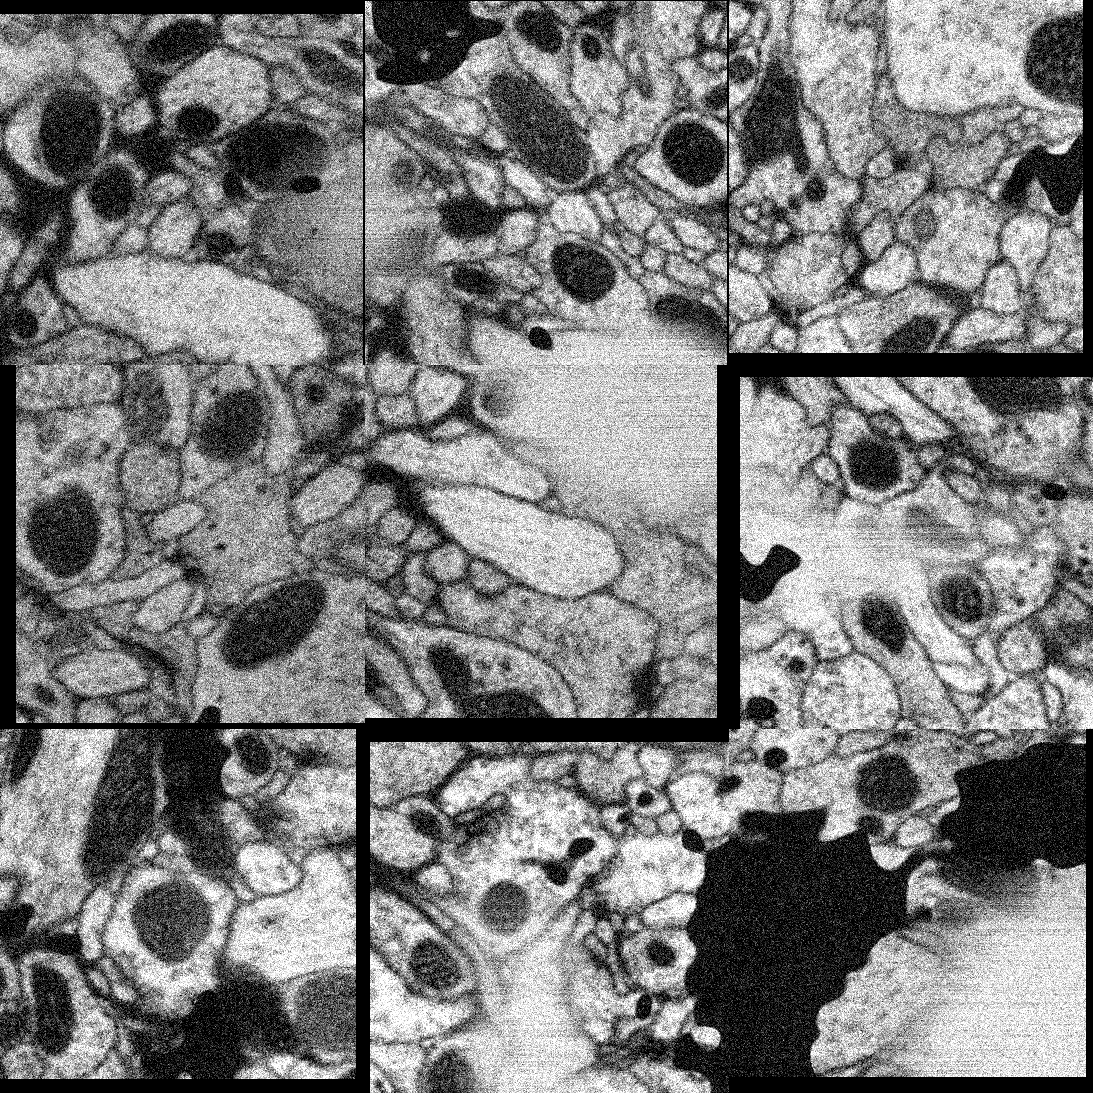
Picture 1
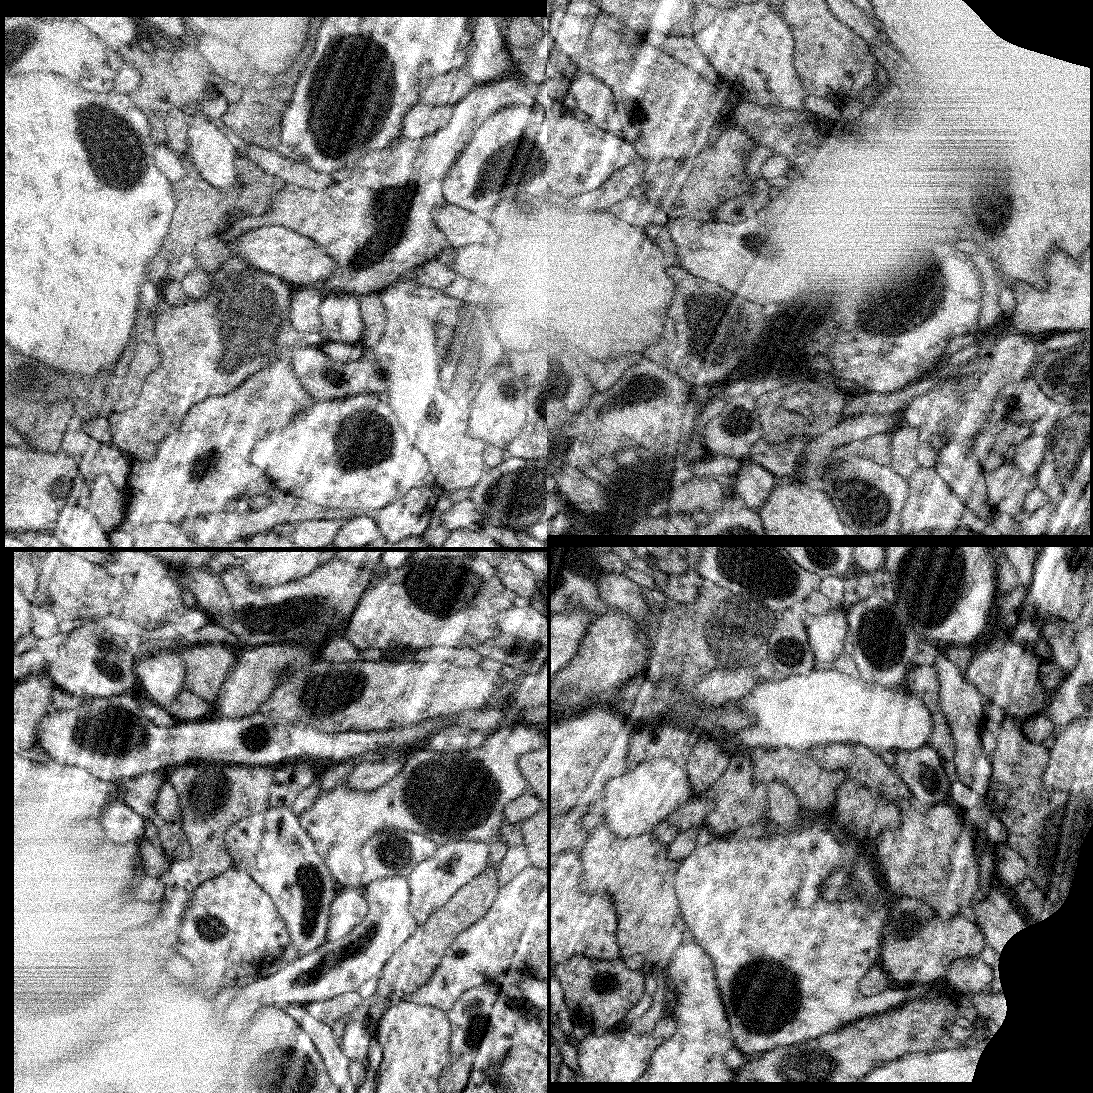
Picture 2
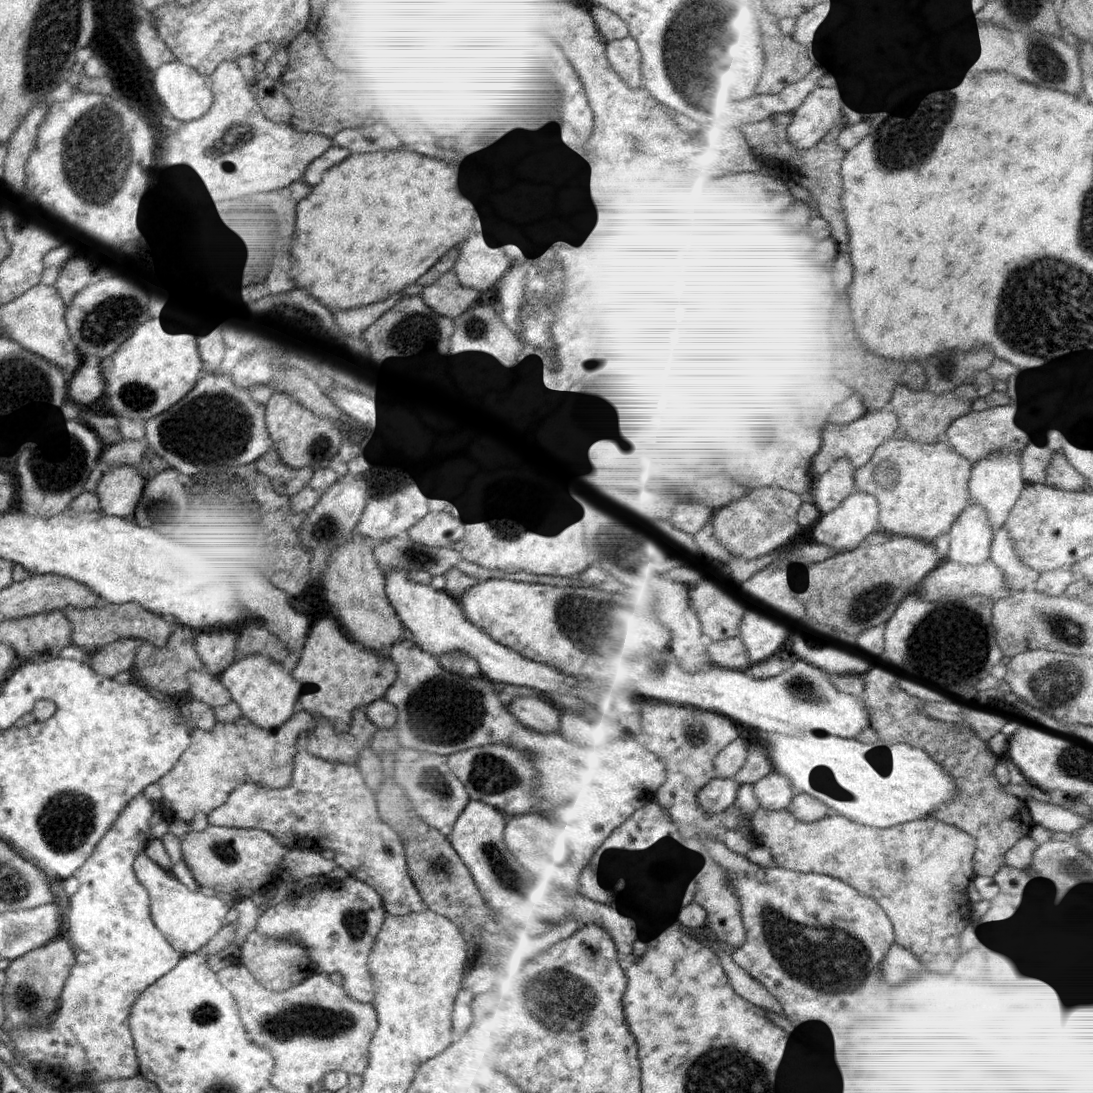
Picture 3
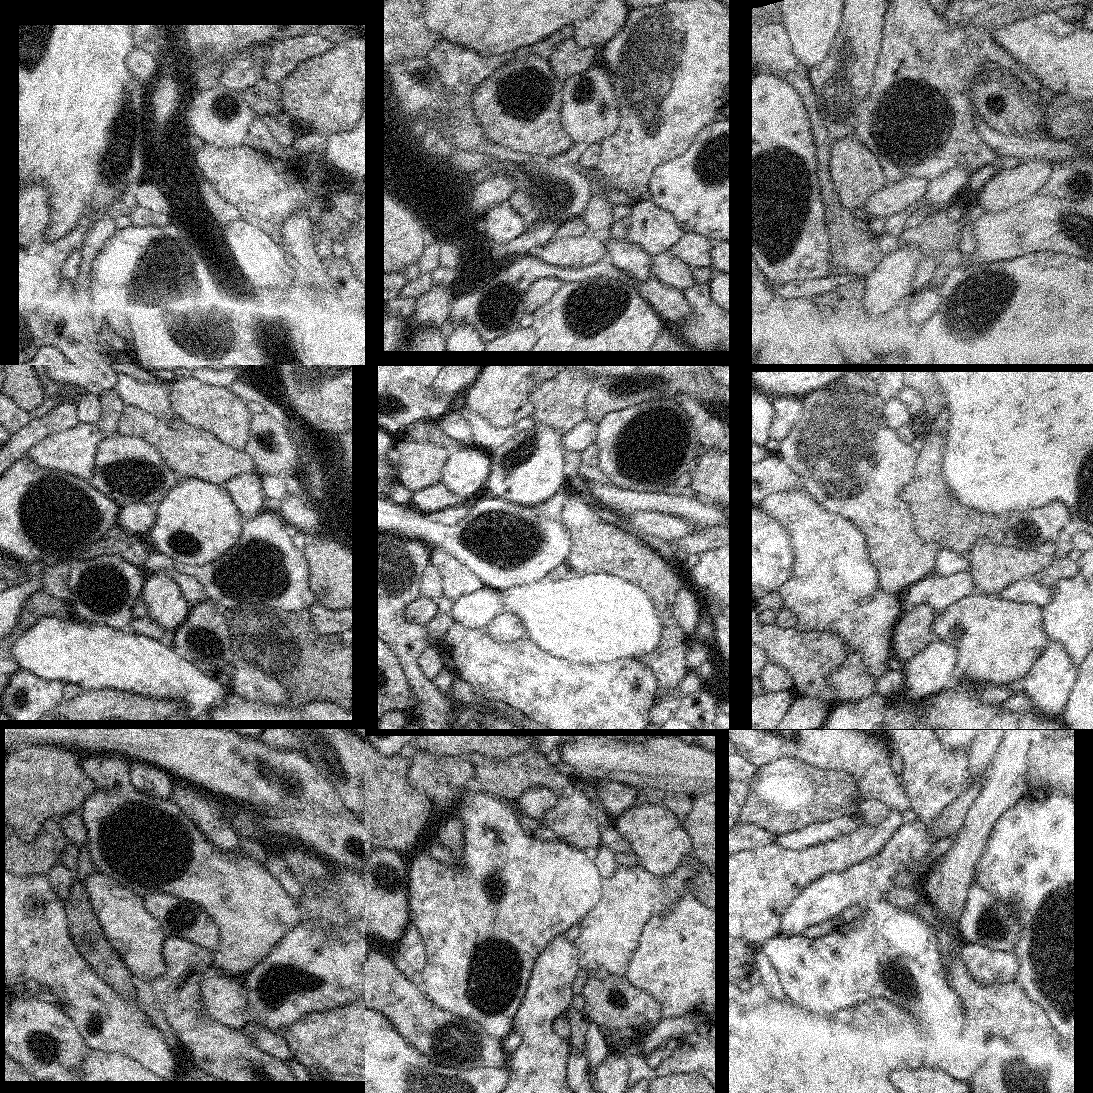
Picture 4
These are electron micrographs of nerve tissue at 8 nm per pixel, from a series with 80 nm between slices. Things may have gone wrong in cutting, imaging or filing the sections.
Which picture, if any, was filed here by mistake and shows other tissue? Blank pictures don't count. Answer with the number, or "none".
none

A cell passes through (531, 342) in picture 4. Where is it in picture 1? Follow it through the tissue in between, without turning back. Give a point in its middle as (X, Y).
(518, 273)

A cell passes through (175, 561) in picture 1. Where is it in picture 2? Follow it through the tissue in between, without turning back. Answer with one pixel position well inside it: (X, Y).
(295, 175)

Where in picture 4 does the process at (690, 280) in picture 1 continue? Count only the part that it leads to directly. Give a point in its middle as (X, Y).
(668, 269)

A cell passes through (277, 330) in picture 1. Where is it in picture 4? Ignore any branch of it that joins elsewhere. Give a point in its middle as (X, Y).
(97, 657)

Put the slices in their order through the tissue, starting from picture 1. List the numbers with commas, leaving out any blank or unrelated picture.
1, 3, 2, 4

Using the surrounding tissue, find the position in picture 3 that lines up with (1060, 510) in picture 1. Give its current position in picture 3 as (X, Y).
(646, 727)

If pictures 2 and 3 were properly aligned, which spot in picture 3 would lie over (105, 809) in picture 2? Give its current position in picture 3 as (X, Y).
(803, 775)

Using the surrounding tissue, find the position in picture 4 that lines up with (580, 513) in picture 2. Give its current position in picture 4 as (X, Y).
(467, 233)

